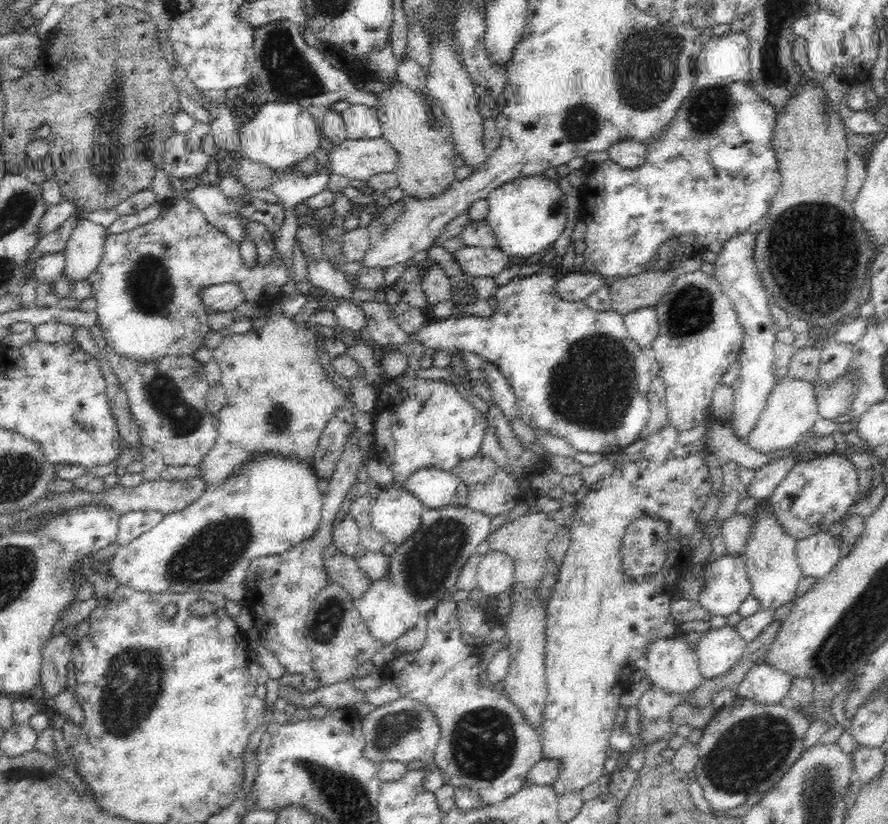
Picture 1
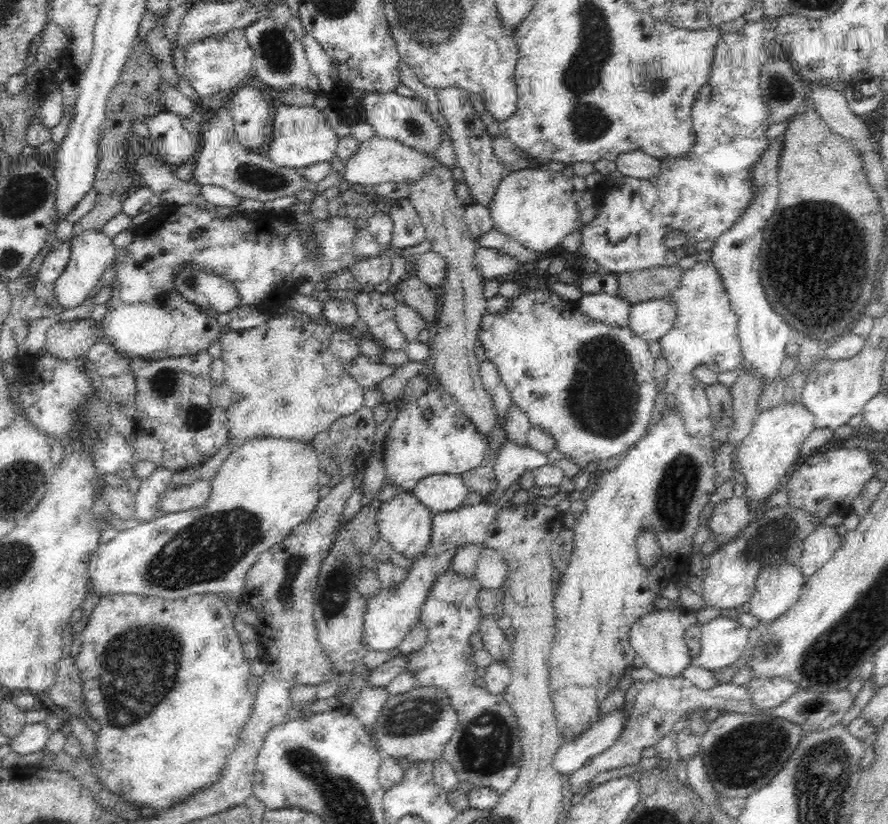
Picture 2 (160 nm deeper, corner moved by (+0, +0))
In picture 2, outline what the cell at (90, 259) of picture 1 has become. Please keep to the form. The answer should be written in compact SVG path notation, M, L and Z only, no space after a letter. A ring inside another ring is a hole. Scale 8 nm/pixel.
M84 230L73 236L70 241L71 258L64 273L54 282L55 299L58 301L59 307L76 308L90 296L90 292L97 286L105 270L111 268L115 262L117 248L113 244L113 239L102 231L96 230Z

